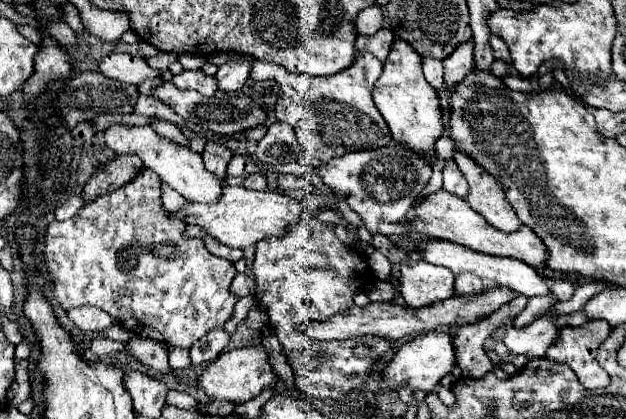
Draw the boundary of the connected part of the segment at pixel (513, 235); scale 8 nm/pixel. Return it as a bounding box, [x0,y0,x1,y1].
[379,190,547,274]

